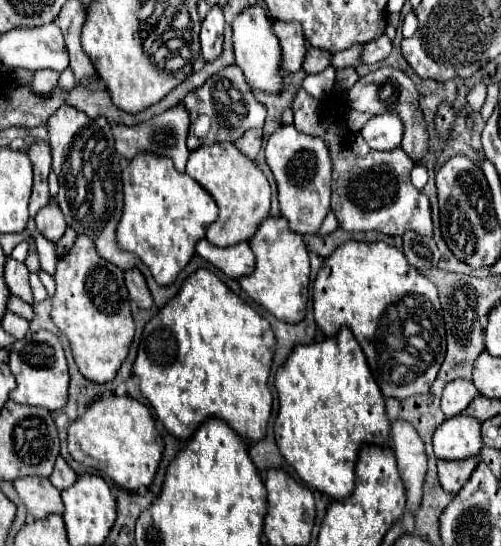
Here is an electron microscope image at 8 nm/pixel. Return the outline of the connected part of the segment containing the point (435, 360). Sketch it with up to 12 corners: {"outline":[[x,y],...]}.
{"outline":[[384,241],[316,275],[326,337],[352,329],[384,397],[430,391],[436,287]]}

